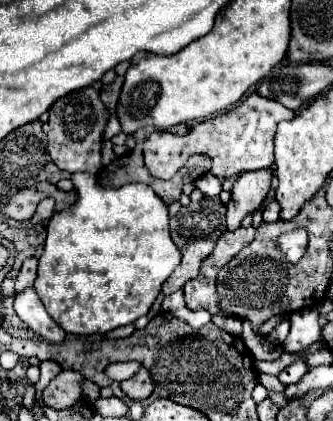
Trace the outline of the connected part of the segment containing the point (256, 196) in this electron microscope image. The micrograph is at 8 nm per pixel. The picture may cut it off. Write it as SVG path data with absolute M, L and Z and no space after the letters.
M271 168L247 170L237 176L231 188L231 200L227 204L227 230L237 230L245 214L257 210L265 200L273 180Z

